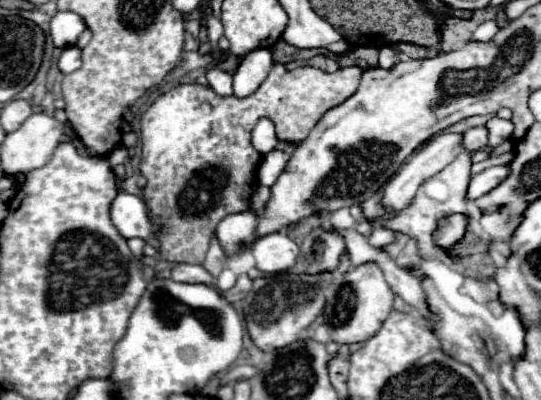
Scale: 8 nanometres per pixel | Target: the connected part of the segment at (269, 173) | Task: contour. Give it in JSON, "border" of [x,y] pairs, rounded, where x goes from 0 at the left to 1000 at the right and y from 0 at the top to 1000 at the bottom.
{"border":[[[501,375],[497,385],[490,385],[473,423],[471,448],[475,463],[505,465],[505,455],[512,450],[512,435],[527,420],[530,400],[534,400],[534,390],[519,375]]]}

